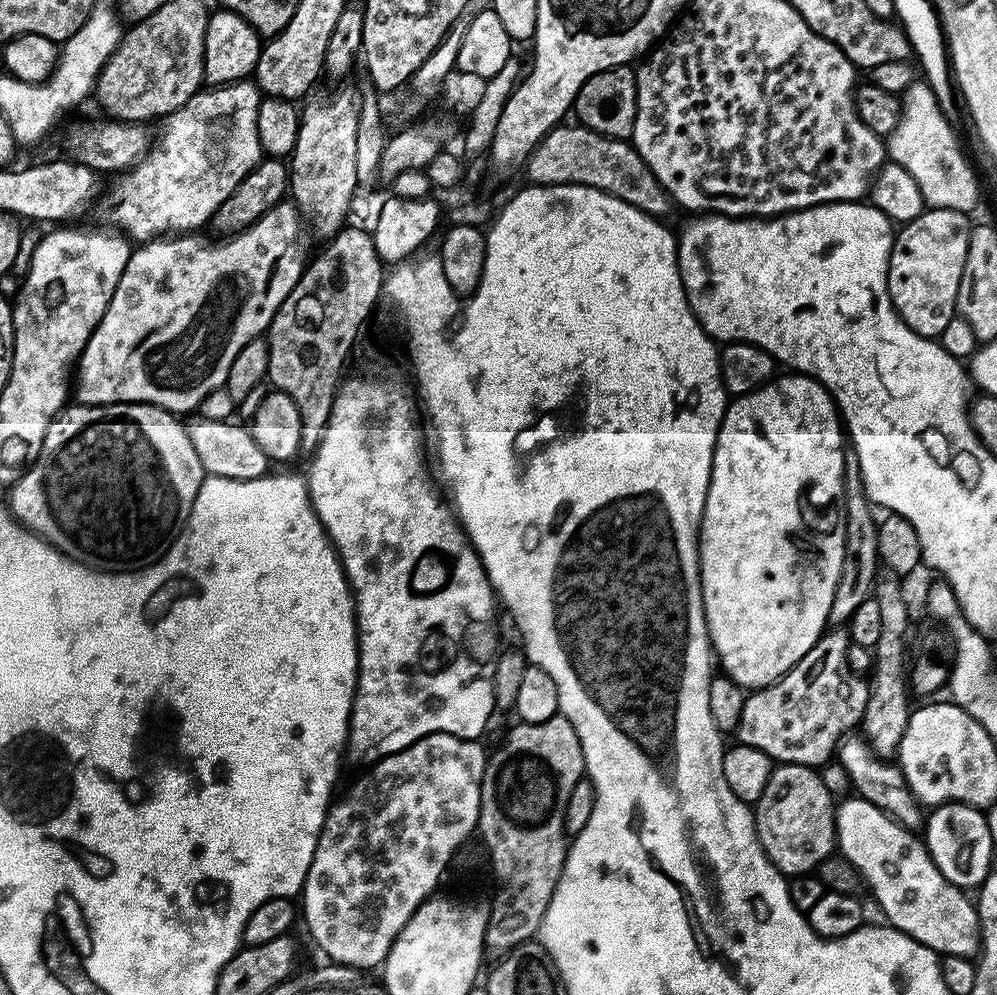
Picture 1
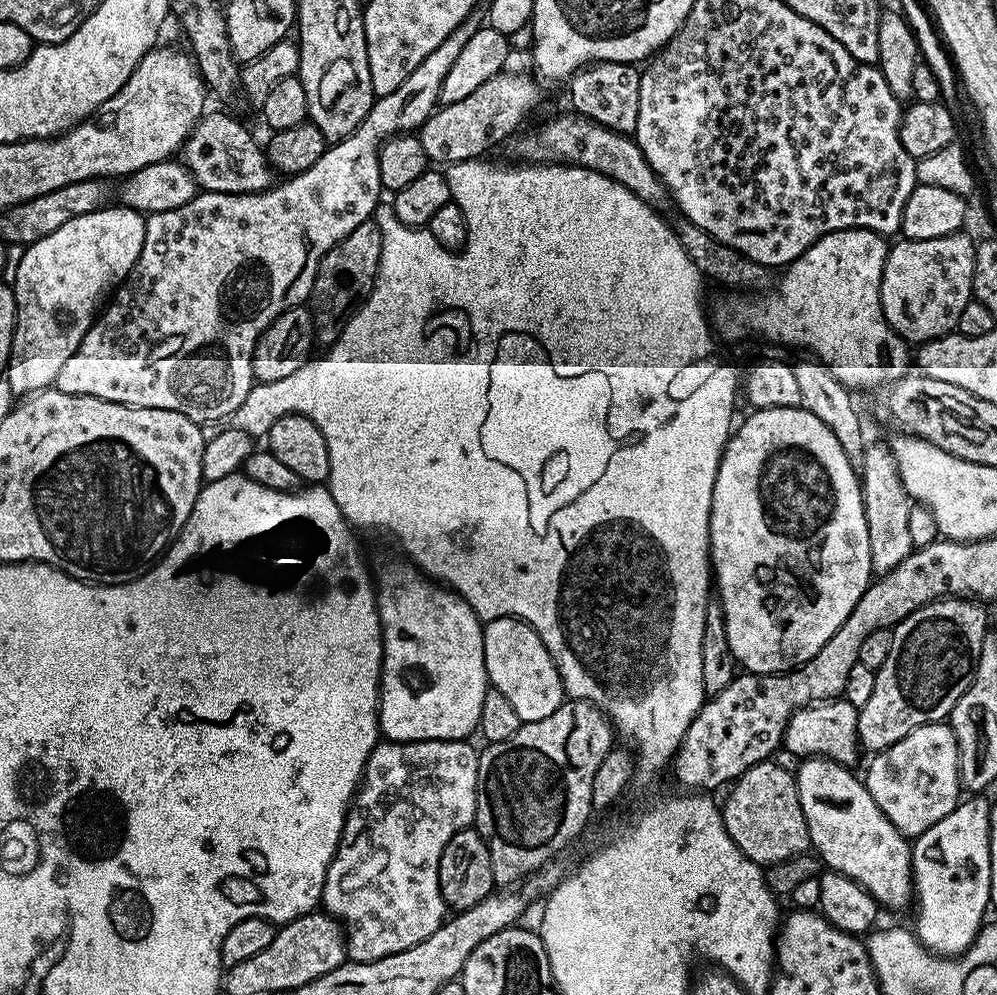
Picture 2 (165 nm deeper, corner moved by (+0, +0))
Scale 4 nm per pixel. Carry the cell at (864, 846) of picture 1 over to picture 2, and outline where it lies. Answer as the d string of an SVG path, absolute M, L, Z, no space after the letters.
M822 756L804 758L794 773L798 786L798 798L802 802L802 814L806 814L806 826L810 830L811 847L815 855L831 871L841 872L865 888L877 904L888 908L904 908L914 900L914 877L912 874L912 844L909 837L903 836L882 814L878 802L870 798L870 790L863 779L855 776L851 767L826 760Z

